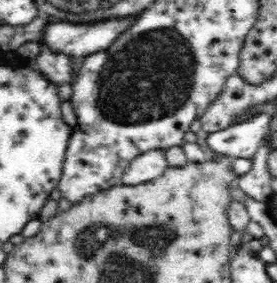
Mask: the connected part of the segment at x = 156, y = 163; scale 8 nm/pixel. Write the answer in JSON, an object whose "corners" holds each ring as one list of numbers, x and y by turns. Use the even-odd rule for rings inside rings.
{"corners":[[164,150,149,151,139,157,135,157,129,163,129,168,125,169,123,174,122,184,139,185,148,183,159,178,167,169]]}

